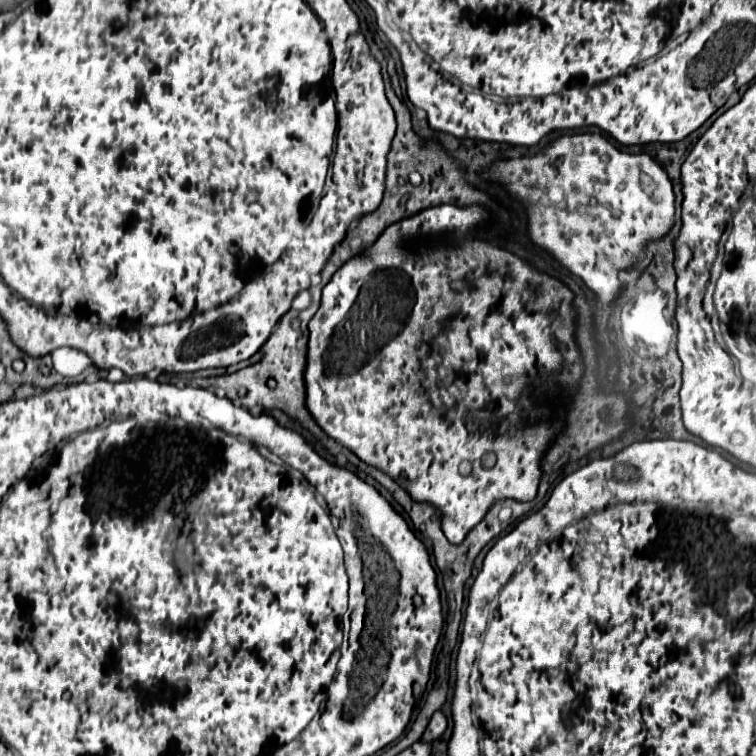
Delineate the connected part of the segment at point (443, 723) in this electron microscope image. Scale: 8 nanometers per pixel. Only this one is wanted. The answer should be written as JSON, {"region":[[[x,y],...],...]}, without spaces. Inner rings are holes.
{"region":[[[437,711],[437,713],[431,717],[431,721],[429,721],[429,725],[427,725],[427,729],[425,729],[421,741],[431,743],[431,741],[439,739],[445,729],[447,729],[447,719],[445,719],[445,715],[443,715],[441,711]]]}

